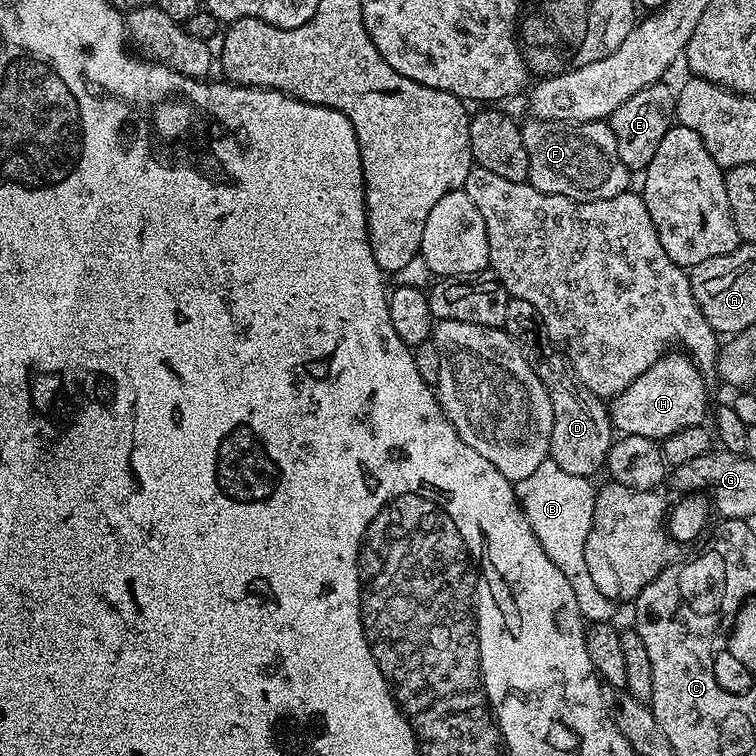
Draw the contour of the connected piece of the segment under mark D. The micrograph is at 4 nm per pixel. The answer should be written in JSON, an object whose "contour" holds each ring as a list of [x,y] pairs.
{"contour":[[[509,299],[506,310],[507,331],[518,338],[518,343],[524,349],[528,363],[538,374],[542,386],[550,394],[550,402],[554,410],[554,430],[550,434],[550,459],[566,474],[578,474],[589,478],[595,477],[595,472],[605,467],[608,462],[608,451],[614,443],[614,429],[610,408],[601,397],[595,396],[576,376],[576,371],[569,364],[567,356],[548,337],[544,328],[542,314],[530,306],[525,300]]]}

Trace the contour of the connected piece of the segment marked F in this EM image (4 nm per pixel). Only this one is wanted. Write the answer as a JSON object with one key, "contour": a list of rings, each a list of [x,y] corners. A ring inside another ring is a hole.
{"contour":[[[528,118],[528,121],[523,121],[520,133],[526,146],[526,154],[530,154],[530,174],[527,183],[533,184],[538,190],[582,202],[614,198],[629,191],[630,173],[626,166],[622,166],[622,158],[618,158],[618,142],[612,133],[611,123],[595,120],[581,124],[554,124],[547,120]]]}

